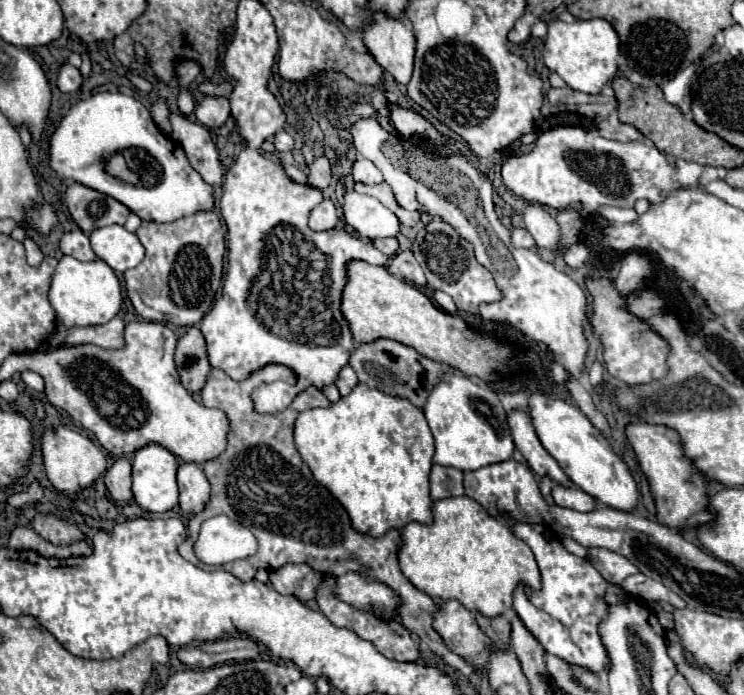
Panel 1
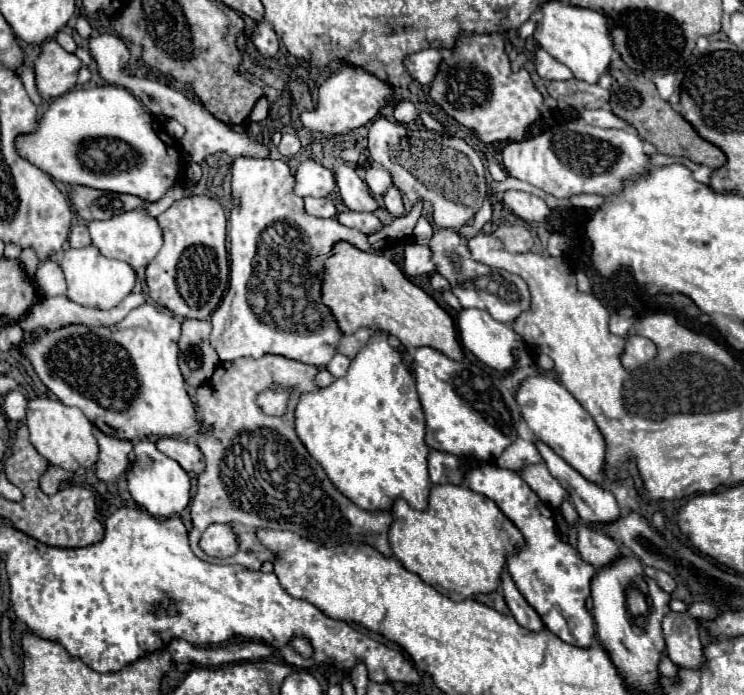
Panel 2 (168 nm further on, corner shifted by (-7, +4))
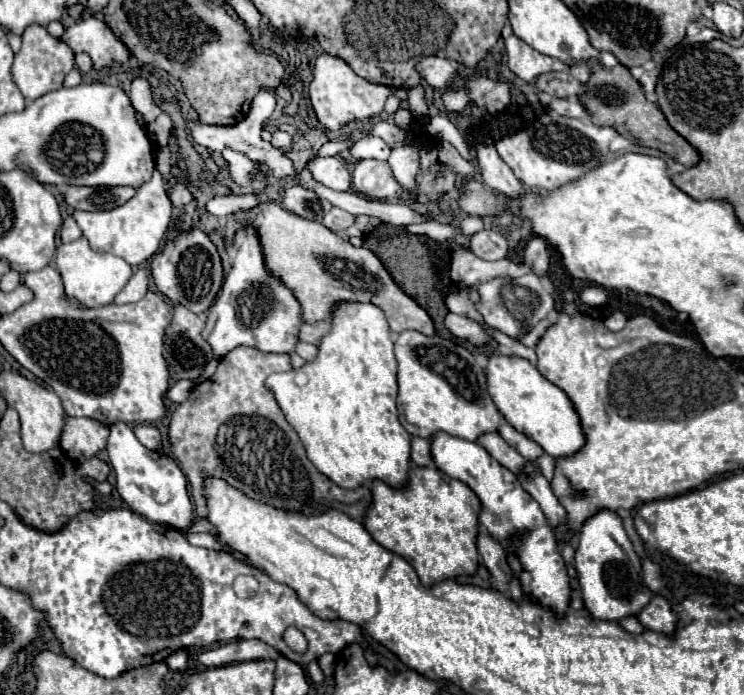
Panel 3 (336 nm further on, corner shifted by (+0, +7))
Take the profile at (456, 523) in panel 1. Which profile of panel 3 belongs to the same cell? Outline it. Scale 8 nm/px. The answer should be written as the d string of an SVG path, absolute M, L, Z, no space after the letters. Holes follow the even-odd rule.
M432 462L430 466L410 466L408 482L404 488L392 488L382 480L372 482L372 504L362 520L366 530L372 538L388 548L390 552L406 558L410 562L422 582L422 586L432 586L446 578L456 576L470 576L478 568L478 550L476 550L476 536L478 536L478 512L480 512L478 496L460 480L454 480L440 472Z

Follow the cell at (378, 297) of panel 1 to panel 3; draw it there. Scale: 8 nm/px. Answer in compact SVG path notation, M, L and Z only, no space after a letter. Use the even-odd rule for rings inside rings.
M260 202L250 210L236 210L230 214L224 226L226 248L234 244L234 234L246 226L252 226L258 234L266 270L298 298L304 322L328 320L336 302L352 300L380 306L394 334L404 330L418 330L426 336L434 334L428 312L396 286L382 262L368 248L356 248L346 238L330 232L324 224L290 214L276 202Z

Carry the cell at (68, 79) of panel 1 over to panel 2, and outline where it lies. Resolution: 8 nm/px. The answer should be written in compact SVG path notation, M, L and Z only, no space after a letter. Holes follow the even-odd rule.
M47 43L35 63L35 79L41 97L53 99L69 93L77 83L81 61L57 43Z

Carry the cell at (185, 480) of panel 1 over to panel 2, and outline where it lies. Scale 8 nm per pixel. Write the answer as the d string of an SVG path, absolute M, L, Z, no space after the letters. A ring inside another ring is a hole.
M157 439L155 445L159 451L175 459L191 479L197 479L201 473L201 451L197 445L191 441L181 441L181 439Z

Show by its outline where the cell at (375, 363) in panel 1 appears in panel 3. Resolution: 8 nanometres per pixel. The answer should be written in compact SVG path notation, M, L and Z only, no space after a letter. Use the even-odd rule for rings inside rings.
M314 322L314 324L302 324L300 326L300 332L298 332L298 338L302 342L310 342L310 344L318 344L318 340L328 332L330 324L326 322Z

